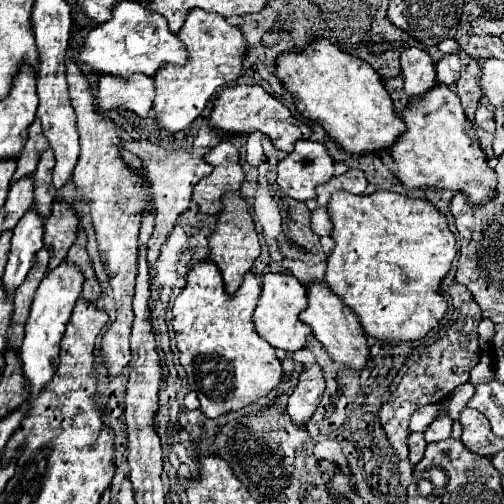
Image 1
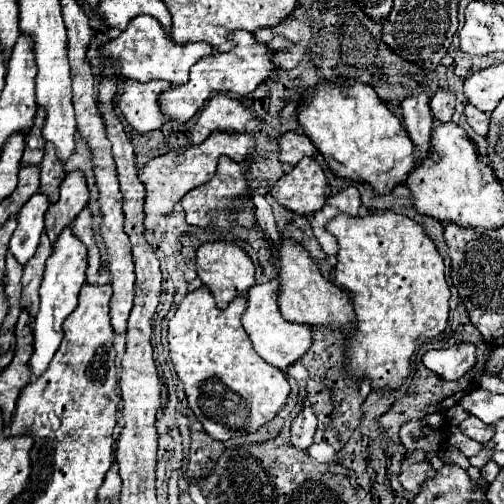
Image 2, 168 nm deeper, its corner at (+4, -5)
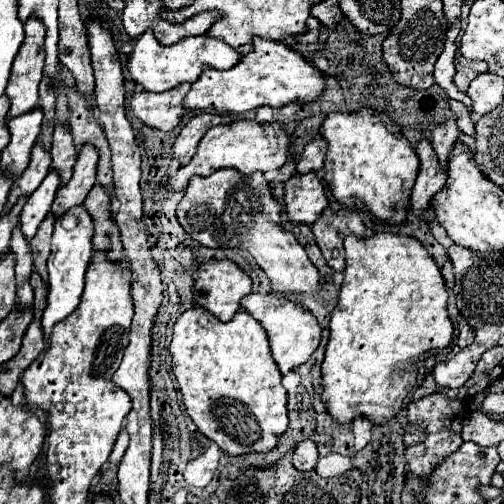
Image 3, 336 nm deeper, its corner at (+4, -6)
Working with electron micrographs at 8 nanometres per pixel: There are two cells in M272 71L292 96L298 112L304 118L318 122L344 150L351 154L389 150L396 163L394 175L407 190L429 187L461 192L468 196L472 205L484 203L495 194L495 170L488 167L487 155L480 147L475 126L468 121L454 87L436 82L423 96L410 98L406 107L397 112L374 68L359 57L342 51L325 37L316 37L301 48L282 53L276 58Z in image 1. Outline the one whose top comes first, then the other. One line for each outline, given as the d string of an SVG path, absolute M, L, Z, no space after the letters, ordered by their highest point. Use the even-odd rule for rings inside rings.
M316 37L301 48L282 53L276 58L272 71L292 96L298 112L304 118L318 122L330 138L351 154L389 150L389 147L405 131L404 122L394 110L392 98L380 75L366 61L342 51L339 46L325 37Z
M436 82L423 96L412 97L407 103L398 111L405 131L389 147L396 163L395 177L407 190L429 187L464 193L472 205L493 197L497 182L495 170L488 167L475 126L468 121L454 87Z

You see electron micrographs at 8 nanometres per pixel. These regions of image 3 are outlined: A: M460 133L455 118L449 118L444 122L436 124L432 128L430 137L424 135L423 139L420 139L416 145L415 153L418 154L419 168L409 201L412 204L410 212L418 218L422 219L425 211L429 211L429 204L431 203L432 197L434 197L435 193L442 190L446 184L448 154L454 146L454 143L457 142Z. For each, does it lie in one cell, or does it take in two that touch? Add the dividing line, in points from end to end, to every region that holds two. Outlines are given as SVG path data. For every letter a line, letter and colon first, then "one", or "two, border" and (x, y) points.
A: two, border (430, 137), (431, 146), (440, 166), (445, 171)

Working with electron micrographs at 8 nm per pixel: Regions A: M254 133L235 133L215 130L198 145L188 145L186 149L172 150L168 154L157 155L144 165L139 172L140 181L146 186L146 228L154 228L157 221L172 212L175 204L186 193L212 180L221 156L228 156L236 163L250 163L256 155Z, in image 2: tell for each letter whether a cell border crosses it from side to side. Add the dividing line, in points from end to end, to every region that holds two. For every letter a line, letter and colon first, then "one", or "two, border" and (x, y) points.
A: one

